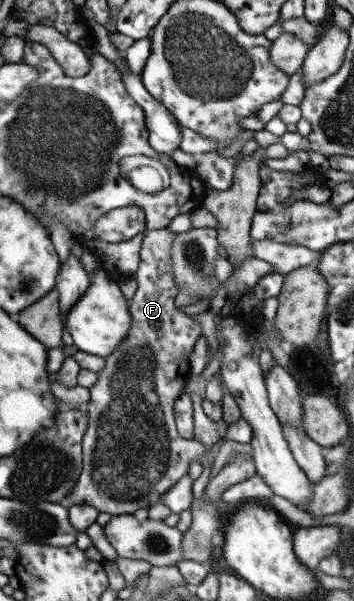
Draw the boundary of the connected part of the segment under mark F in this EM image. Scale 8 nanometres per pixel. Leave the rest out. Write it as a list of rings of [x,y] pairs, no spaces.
[[[165,228],[144,231],[141,257],[133,275],[136,289],[128,300],[130,330],[110,355],[103,357],[103,369],[97,371],[96,382],[88,389],[87,428],[81,438],[83,467],[71,492],[60,501],[65,509],[85,504],[101,513],[113,515],[143,513],[143,509],[147,510],[150,505],[156,504],[157,497],[161,497],[187,473],[191,461],[201,464],[204,454],[209,451],[210,446],[179,437],[173,417],[173,406],[184,398],[183,388],[190,377],[189,353],[193,350],[195,340],[201,336],[201,325],[190,317],[193,310],[179,310],[173,303],[177,286],[170,270],[175,237],[174,232]]]

